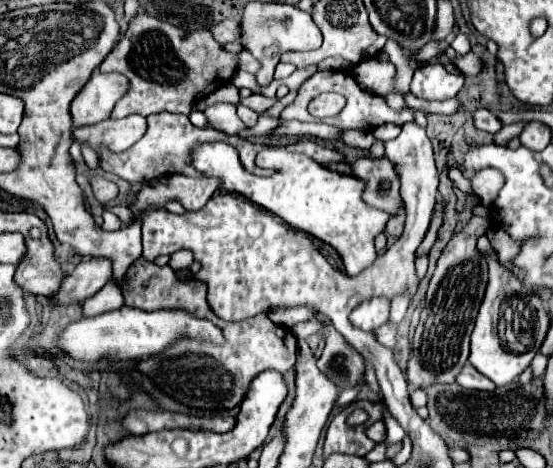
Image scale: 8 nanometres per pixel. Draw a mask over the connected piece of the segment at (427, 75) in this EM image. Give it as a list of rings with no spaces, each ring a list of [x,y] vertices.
[[[441,64],[419,69],[411,81],[411,93],[421,99],[453,99],[464,85],[464,78],[449,73]]]

